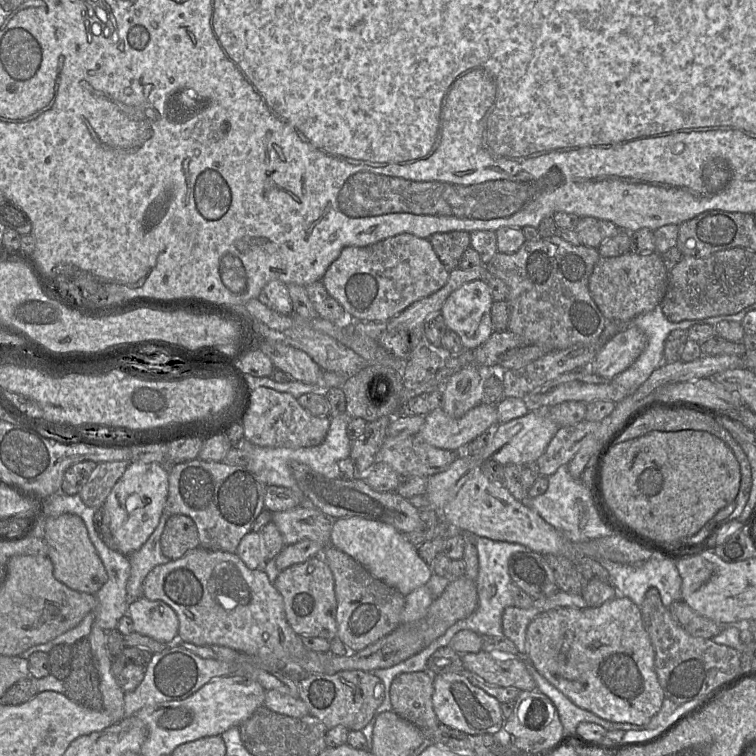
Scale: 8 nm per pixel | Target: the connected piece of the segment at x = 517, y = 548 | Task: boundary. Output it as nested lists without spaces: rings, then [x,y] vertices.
[[[485,537],[476,538],[476,549],[478,552],[478,577],[475,580],[477,593],[478,593],[478,607],[474,613],[469,617],[457,621],[447,631],[426,648],[418,652],[417,654],[409,657],[408,659],[384,669],[375,669],[371,671],[373,675],[378,677],[384,685],[384,700],[380,706],[376,709],[370,722],[361,730],[366,738],[367,750],[370,752],[373,739],[373,728],[376,723],[377,717],[386,711],[392,711],[392,705],[390,701],[390,687],[393,679],[401,673],[426,671],[427,662],[430,656],[439,648],[449,646],[449,643],[453,636],[460,630],[471,630],[480,636],[503,636],[502,630],[502,615],[504,610],[509,606],[514,606],[513,597],[510,591],[510,585],[512,579],[508,572],[508,564],[510,558],[516,553],[523,553],[529,551],[529,549],[521,544],[509,543],[506,541],[494,541]]]

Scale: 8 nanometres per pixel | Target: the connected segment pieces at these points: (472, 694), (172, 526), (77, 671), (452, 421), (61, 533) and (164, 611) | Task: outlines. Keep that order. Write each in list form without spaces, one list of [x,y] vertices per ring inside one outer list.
[[[443,673],[433,676],[432,704],[441,724],[471,735],[494,735],[503,727],[505,720],[497,699],[459,674]]]
[[[182,514],[168,517],[160,539],[162,553],[177,560],[200,547],[198,529],[192,518]]]
[[[88,638],[72,646],[71,672],[63,680],[64,695],[76,704],[95,711],[104,711],[99,673]]]
[[[479,404],[458,419],[448,416],[441,408],[438,408],[425,416],[424,424],[415,436],[436,448],[463,451],[469,442],[485,431],[492,430],[498,424],[497,408],[493,404]]]
[[[65,513],[45,520],[44,541],[53,563],[54,577],[78,592],[95,594],[107,581],[105,567],[92,544],[84,521],[75,514]]]
[[[138,598],[129,604],[127,615],[132,619],[136,633],[165,644],[178,640],[178,616],[163,601]]]

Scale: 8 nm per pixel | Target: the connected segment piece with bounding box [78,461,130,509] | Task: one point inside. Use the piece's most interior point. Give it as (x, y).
(94, 493)

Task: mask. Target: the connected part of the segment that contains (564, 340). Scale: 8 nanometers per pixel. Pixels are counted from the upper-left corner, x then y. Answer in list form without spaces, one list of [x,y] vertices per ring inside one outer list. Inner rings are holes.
[[[558,235],[525,241],[520,249],[511,254],[497,252],[484,264],[492,276],[500,278],[508,287],[507,302],[511,315],[507,330],[523,337],[531,345],[540,346],[545,353],[561,351],[575,345],[598,345],[601,347],[601,334],[607,324],[589,291],[589,278],[600,259],[598,248],[583,244],[574,246]]]

